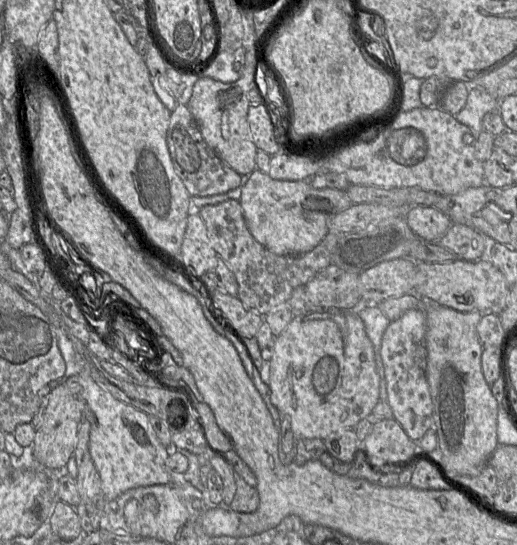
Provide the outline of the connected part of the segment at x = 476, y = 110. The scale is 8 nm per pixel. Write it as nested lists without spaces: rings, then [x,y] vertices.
[[[470,86],[465,106],[454,116],[456,120],[468,126],[473,132],[479,133],[483,130],[482,119],[484,115],[492,111],[499,112],[500,101],[484,89]]]

